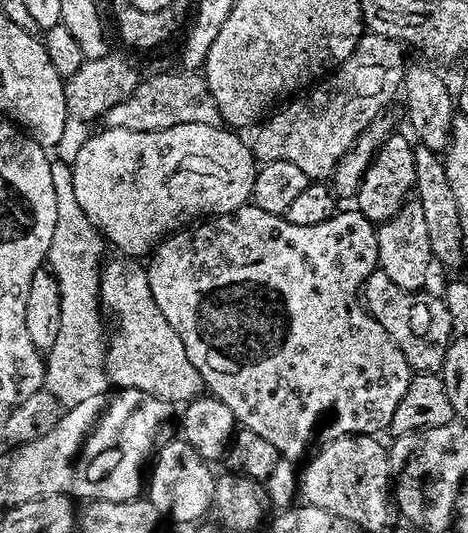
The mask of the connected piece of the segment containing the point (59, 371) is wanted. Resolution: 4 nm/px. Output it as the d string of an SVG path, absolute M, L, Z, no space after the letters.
M52 161L50 166L54 191L57 193L57 223L53 230L53 239L47 253L47 266L57 280L57 288L61 292L61 328L53 348L46 351L45 365L47 377L45 388L56 398L64 408L81 404L85 400L93 400L97 396L107 394L109 383L107 380L107 343L109 341L108 327L103 327L104 311L99 301L99 275L103 267L103 246L105 240L88 217L81 212L73 193L72 172L70 165L65 161Z

